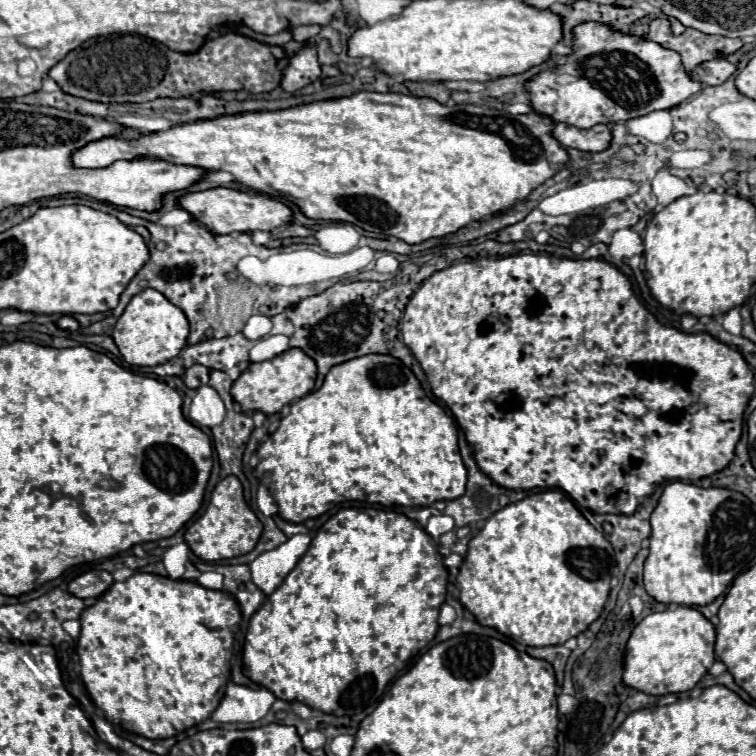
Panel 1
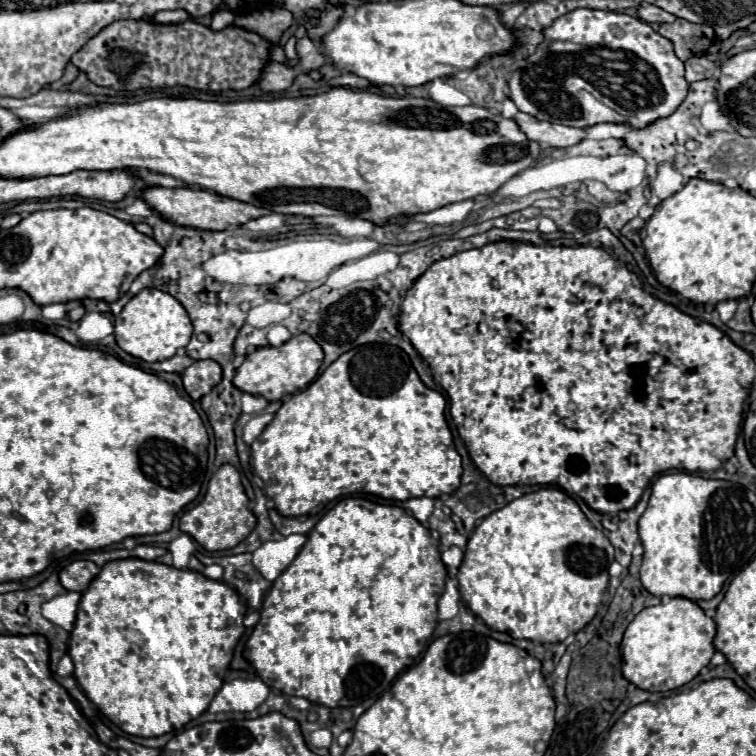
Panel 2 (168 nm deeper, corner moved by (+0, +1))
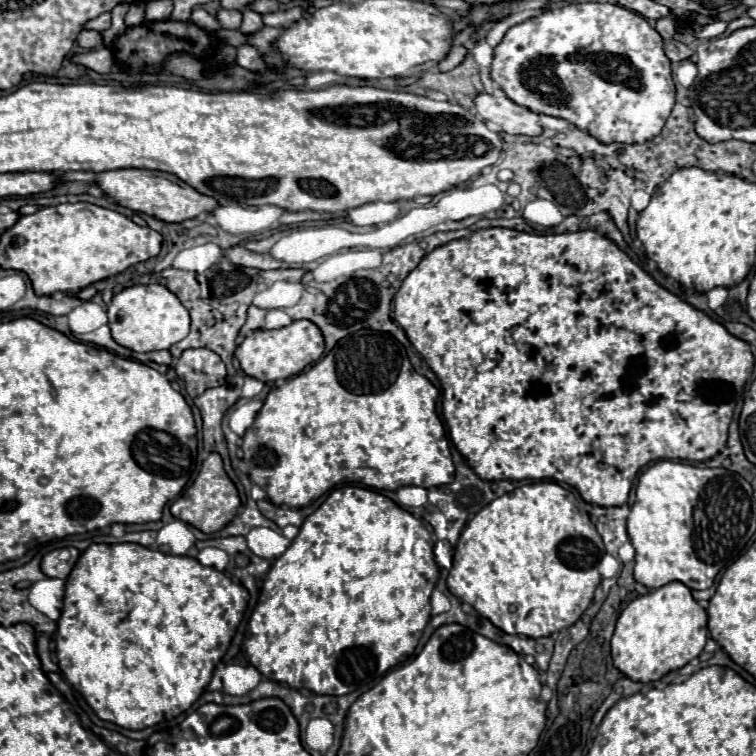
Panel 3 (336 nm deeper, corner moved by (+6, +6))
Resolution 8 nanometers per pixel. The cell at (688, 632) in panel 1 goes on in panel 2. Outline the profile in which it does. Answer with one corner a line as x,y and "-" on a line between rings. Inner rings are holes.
674,597
674,599
668,599
660,605
646,607
626,627
626,633
624,633
624,639
620,645
620,649
622,649
622,673
630,683
634,683
636,687
646,689
646,691
678,689
678,687
686,685
688,681
692,681
700,673
700,669
710,663
710,659
714,655
714,645
712,645
714,633
716,633
716,623
710,617
706,617
706,613
690,599

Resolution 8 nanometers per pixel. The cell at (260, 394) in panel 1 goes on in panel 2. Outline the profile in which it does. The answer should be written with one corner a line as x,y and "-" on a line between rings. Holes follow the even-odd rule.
300,333
280,347
258,347
250,355
246,355
244,363
232,379
232,385
238,387
242,393
260,395
268,401
280,401
282,397
294,395
296,391
308,387
318,375
322,359
324,353
320,345
310,335

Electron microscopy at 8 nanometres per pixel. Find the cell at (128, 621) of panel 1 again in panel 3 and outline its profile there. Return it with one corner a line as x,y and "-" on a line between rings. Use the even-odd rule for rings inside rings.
122,542
122,544
90,544
80,554
74,570
66,578
64,606
62,606
62,614
58,618
58,630
56,630
58,666
60,666
62,674
66,676
66,680
84,696
84,700
90,704
90,708
98,714
98,718
102,718
106,722
112,722
112,724
118,724
122,728
142,730
142,728
160,724
164,720
176,718
178,714
186,712
198,700
198,696
208,686
216,664
226,654
226,650
230,646
230,640
232,640
232,636
236,632
236,626
240,624
240,620
244,616
246,604
248,604
248,590
242,584
232,582
224,572
220,572
216,568
202,566
196,558
172,556
172,554
164,554
160,550
150,550
146,546
132,544
132,542

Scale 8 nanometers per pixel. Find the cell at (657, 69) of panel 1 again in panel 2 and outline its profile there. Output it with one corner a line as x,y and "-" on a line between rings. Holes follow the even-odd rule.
576,9
556,19
548,29
544,29
544,35
544,43
528,57
528,67
514,71
508,81
510,99
516,107
540,121
584,129
612,121
640,129
654,119
674,113
688,93
690,85
684,79
684,63
676,57
672,43
638,17
614,11
-
614,29
620,29
622,35
614,35

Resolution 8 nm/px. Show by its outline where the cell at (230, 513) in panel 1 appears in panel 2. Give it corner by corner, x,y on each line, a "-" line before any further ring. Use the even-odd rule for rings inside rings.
222,465
208,483
204,499
180,517
180,531
192,535
206,551
226,551
244,541
252,527
256,527
256,517
248,509
248,497
244,493
240,473
232,465

